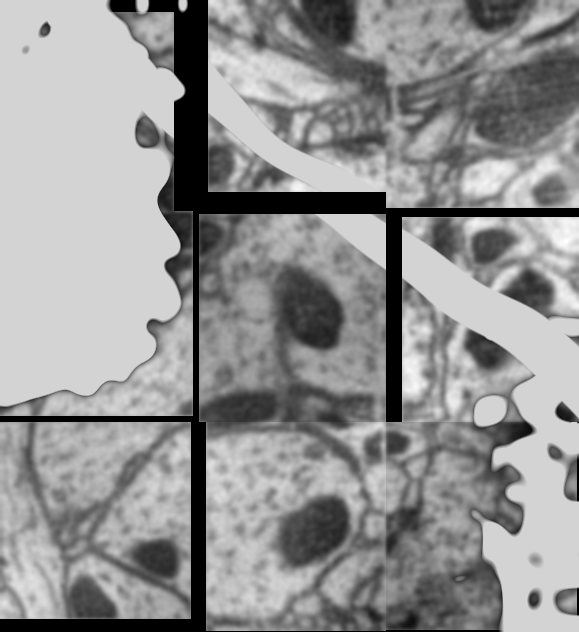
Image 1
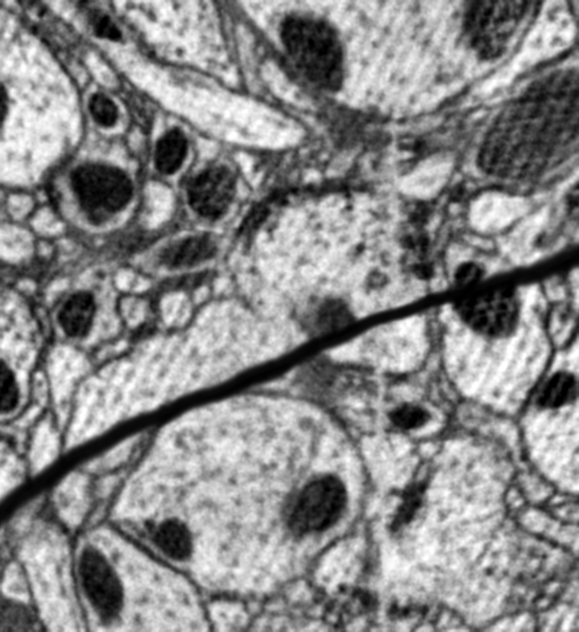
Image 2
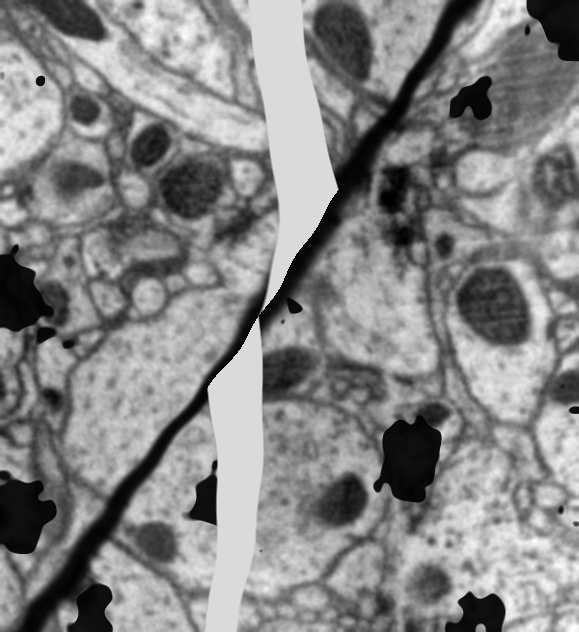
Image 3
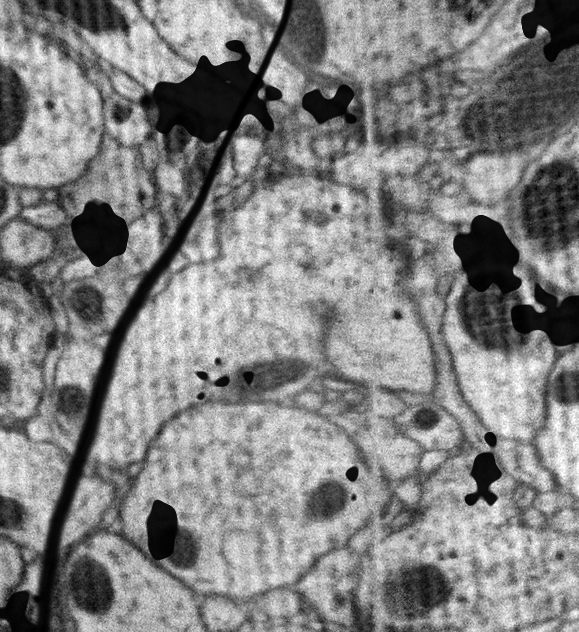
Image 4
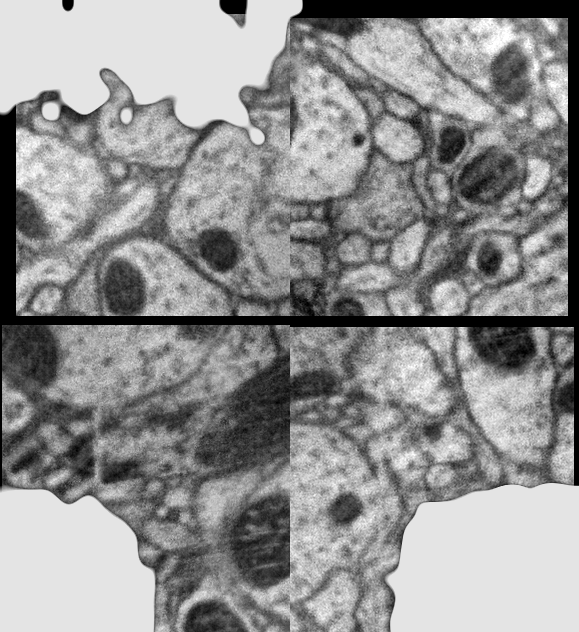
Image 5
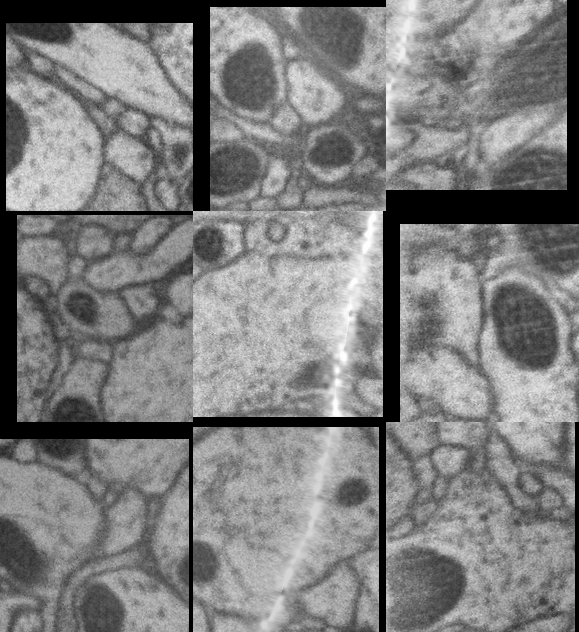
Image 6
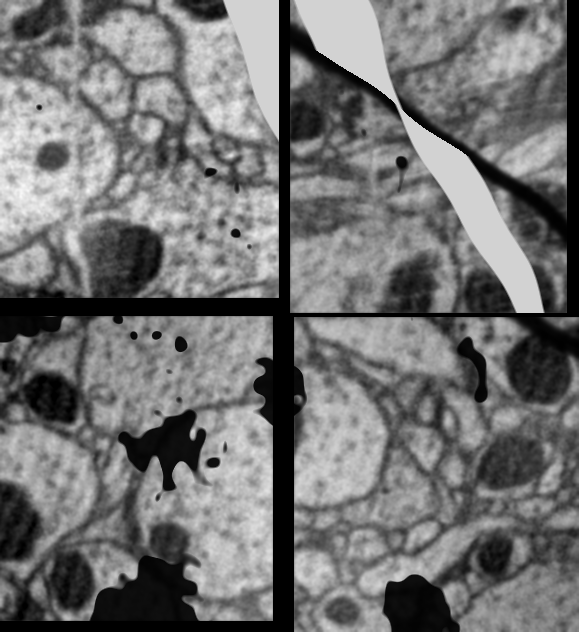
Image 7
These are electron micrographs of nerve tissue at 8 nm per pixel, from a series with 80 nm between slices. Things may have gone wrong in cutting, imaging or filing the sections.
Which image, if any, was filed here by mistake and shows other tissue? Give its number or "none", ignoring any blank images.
none

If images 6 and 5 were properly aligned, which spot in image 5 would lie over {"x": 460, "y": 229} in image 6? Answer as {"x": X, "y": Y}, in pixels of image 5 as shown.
{"x": 157, "y": 548}

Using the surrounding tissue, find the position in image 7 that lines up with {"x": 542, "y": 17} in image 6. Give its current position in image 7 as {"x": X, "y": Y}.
{"x": 554, "y": 42}

